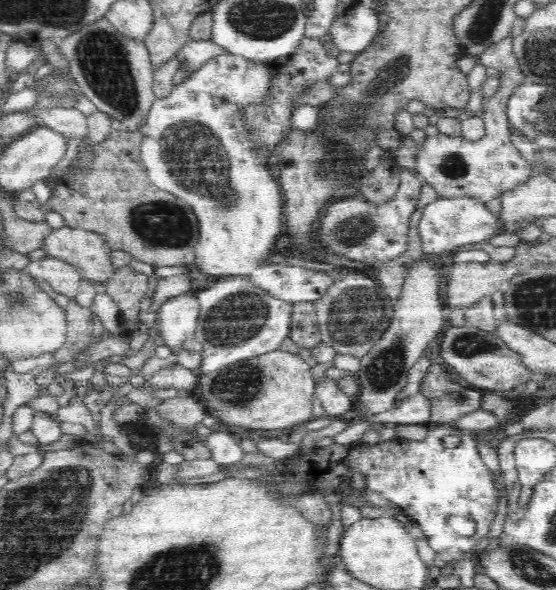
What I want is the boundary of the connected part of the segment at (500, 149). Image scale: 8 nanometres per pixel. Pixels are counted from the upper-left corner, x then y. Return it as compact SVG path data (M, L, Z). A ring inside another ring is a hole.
M512 36L493 44L479 55L481 63L488 68L500 71L501 85L492 99L486 101L482 112L485 124L485 135L477 141L466 140L463 136L448 136L440 133L436 137L428 137L418 148L415 158L415 172L430 184L438 194L438 198L452 199L466 196L482 204L501 198L506 190L512 190L532 176L530 161L524 159L520 151L511 141L507 103L514 89L525 82L525 76L518 66L513 51Z

